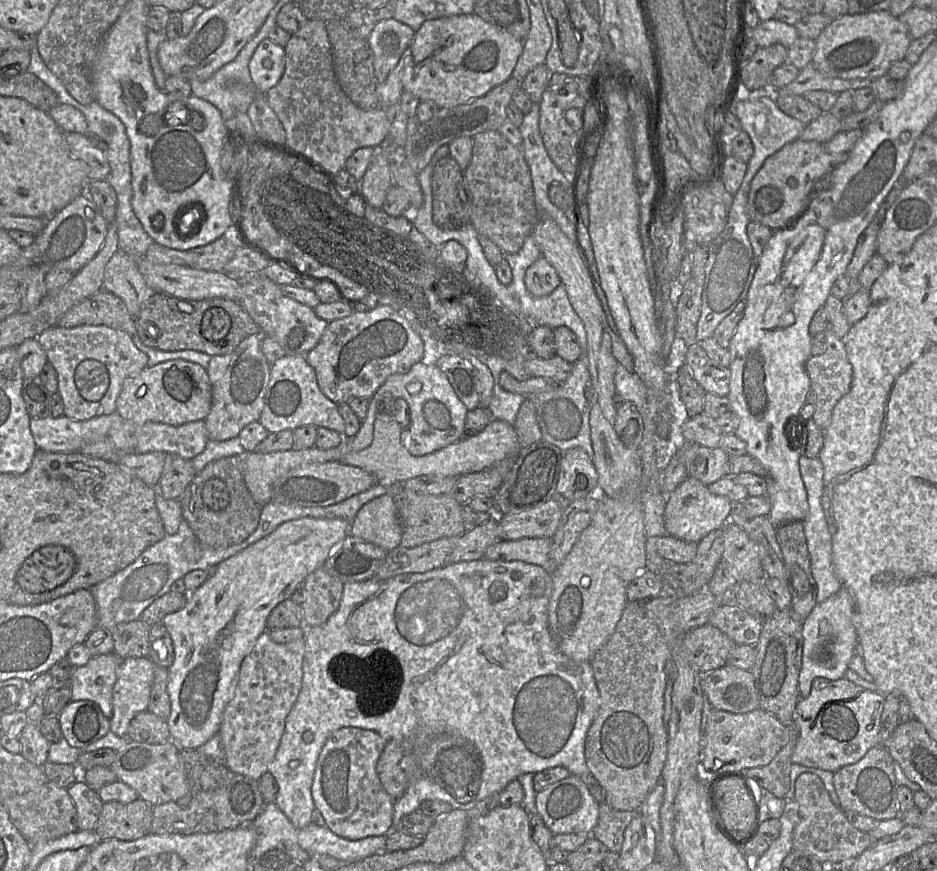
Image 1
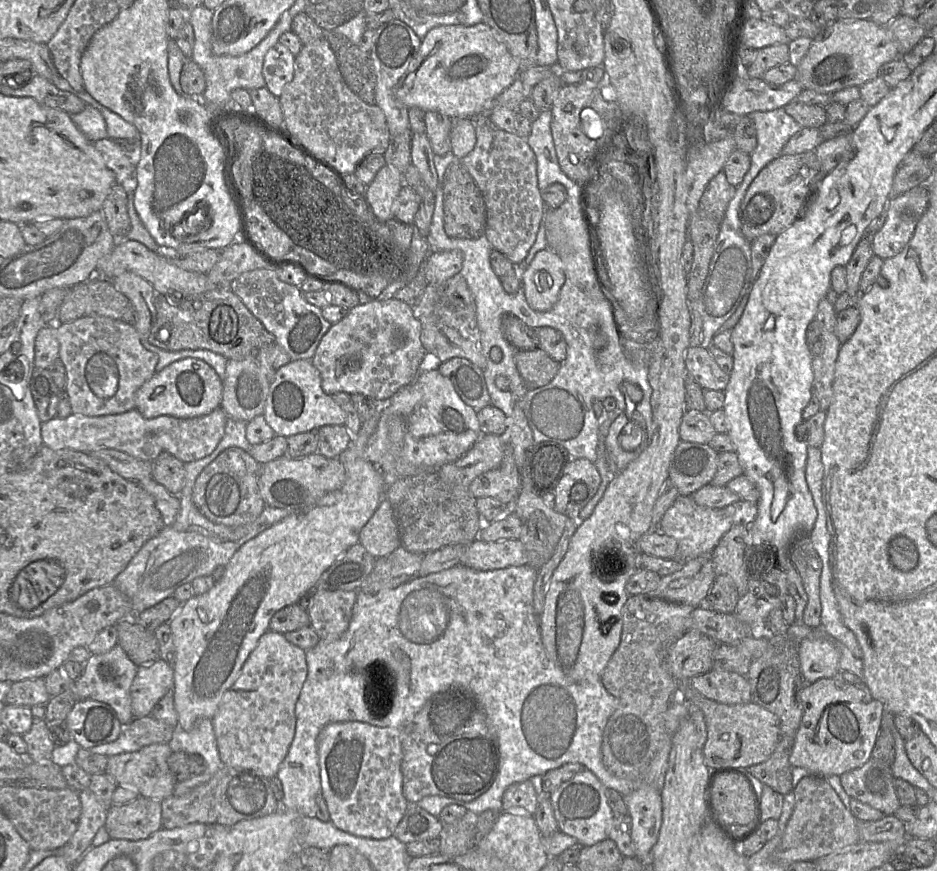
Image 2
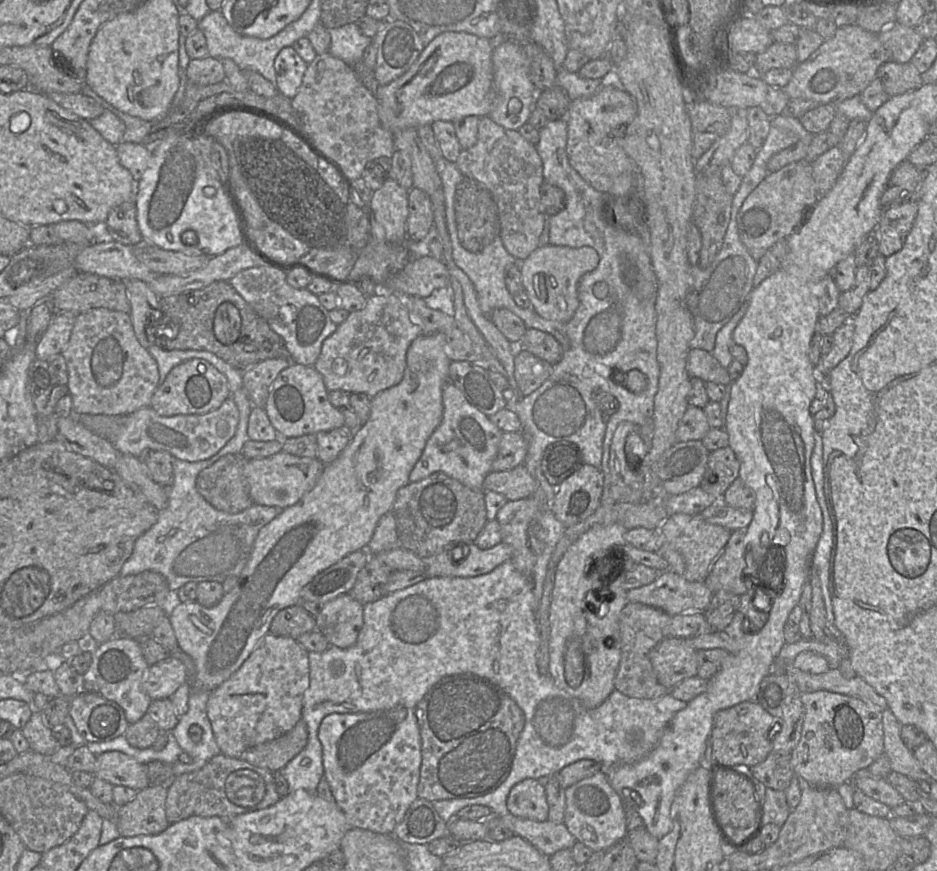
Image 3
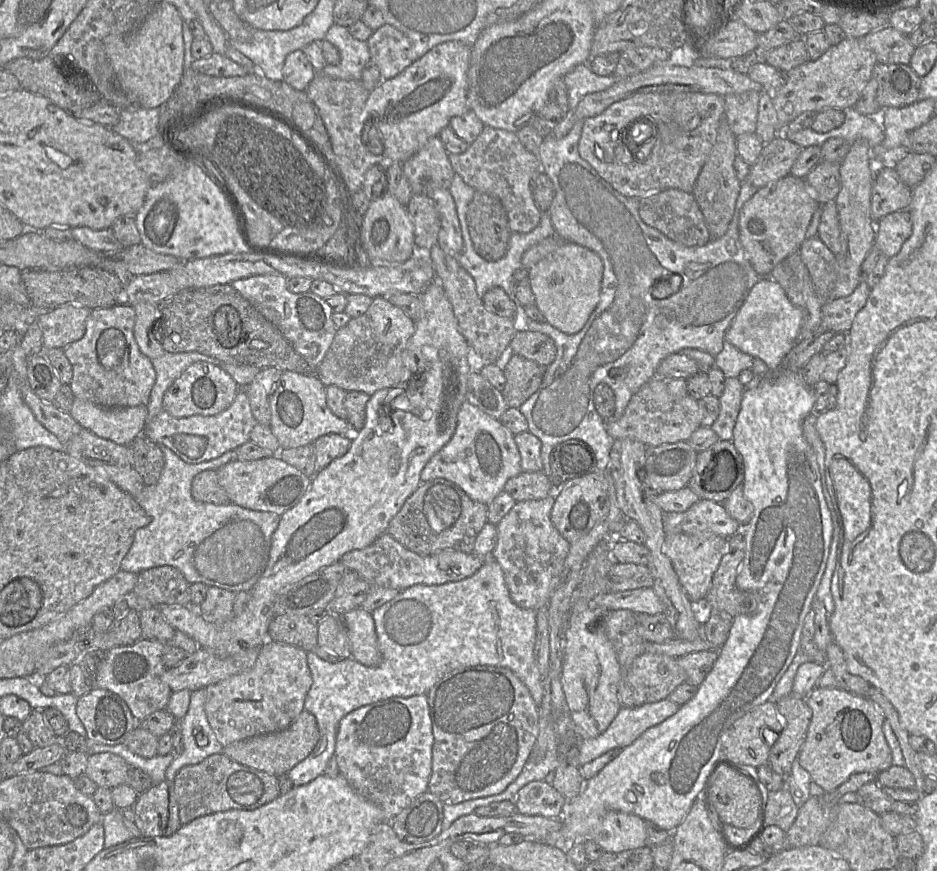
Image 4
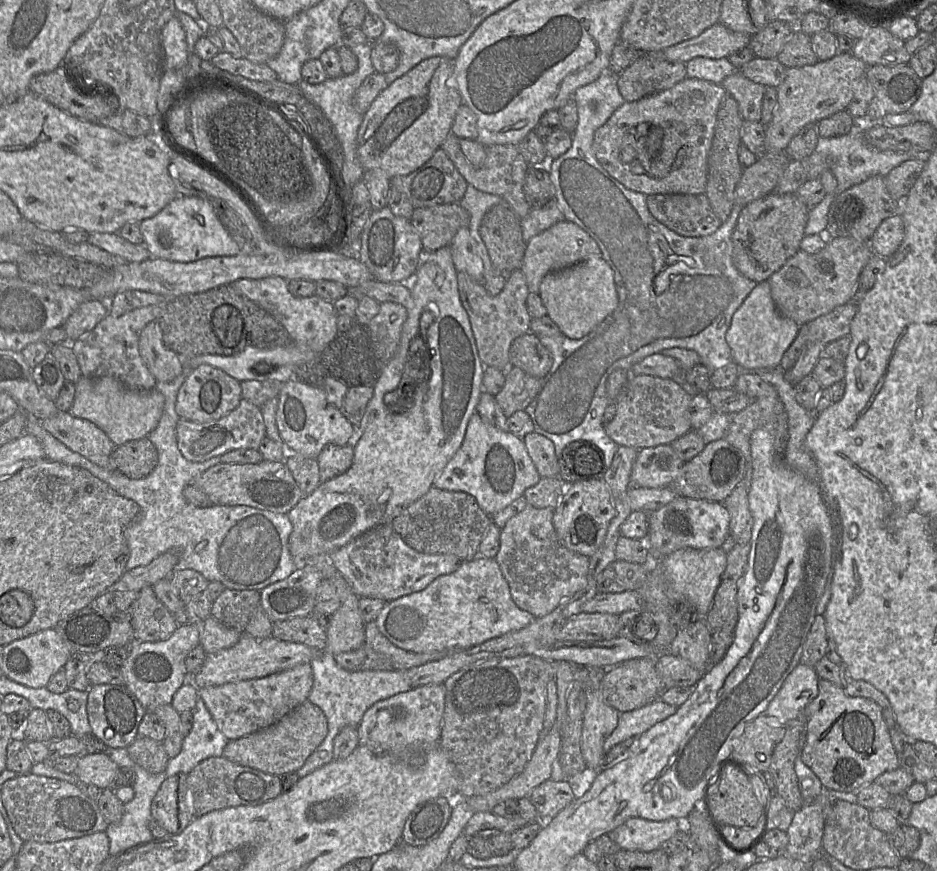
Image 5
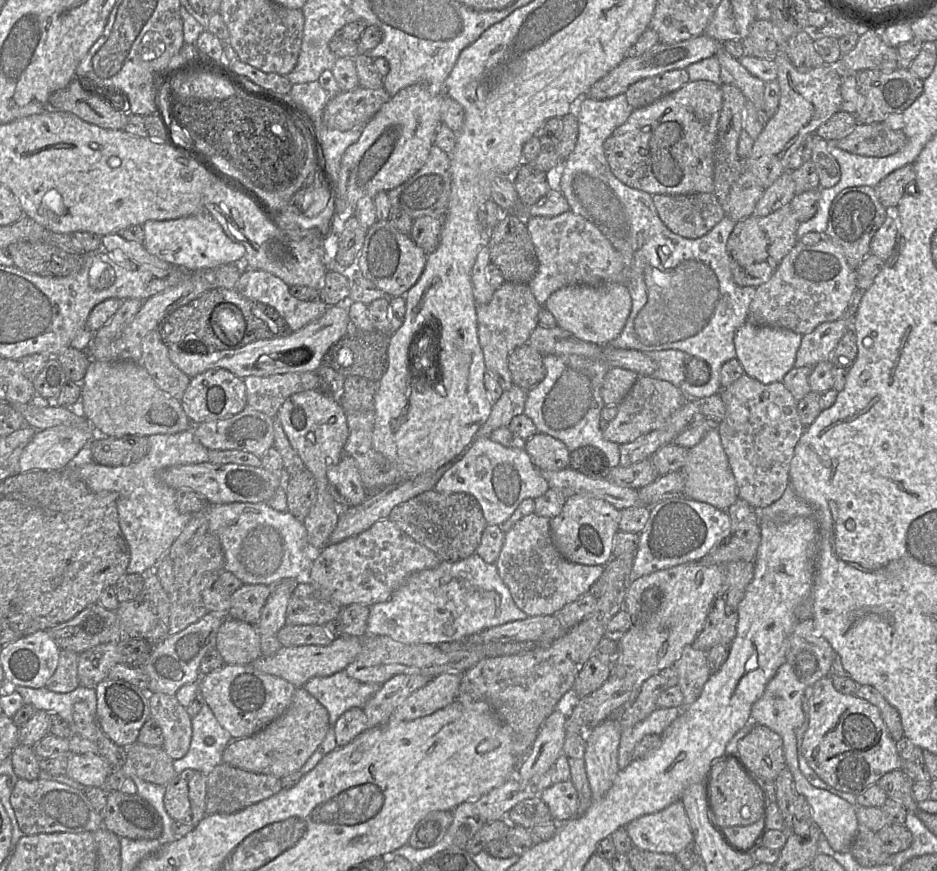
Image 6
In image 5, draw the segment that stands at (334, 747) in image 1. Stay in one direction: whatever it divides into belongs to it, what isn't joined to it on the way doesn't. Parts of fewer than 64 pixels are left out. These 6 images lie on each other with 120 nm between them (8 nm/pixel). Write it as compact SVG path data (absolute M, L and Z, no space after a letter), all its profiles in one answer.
M443 684L420 686L378 701L364 713L357 726L359 745L367 747L376 754L394 757L411 766L420 766L424 762L425 751L439 743L444 708L445 687Z

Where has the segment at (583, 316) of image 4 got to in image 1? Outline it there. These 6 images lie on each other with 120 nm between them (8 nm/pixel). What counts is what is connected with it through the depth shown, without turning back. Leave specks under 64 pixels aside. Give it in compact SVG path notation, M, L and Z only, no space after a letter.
M544 258L537 259L525 273L527 291L535 297L547 296L561 284L555 268Z

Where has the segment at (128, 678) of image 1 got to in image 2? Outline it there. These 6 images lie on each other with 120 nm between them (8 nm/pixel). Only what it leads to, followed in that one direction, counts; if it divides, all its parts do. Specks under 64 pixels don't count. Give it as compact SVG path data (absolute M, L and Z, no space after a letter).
M159 659L138 667L130 688L134 718L149 716L153 707L174 686L173 665Z

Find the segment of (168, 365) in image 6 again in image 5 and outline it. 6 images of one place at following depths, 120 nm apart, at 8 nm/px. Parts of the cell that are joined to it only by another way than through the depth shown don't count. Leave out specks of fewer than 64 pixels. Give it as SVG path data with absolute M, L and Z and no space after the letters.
M158 321L148 323L141 331L139 352L158 382L171 382L183 372L183 359L164 345Z

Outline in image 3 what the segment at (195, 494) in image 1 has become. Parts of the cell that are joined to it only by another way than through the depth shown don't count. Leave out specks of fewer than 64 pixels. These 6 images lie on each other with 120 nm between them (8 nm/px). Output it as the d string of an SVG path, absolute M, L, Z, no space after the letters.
M241 453L228 454L200 471L197 492L217 510L234 514L253 505L244 468L250 461Z

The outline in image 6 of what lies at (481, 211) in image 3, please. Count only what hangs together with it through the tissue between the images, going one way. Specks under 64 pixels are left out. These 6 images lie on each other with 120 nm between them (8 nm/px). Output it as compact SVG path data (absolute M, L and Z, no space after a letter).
M509 213L493 228L487 248L490 263L497 266L506 282L528 284L538 270L538 258L527 225Z

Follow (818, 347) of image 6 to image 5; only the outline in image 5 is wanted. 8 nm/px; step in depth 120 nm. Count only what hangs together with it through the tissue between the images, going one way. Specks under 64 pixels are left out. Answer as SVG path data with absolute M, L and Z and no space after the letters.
M848 302L801 326L796 338L784 353L779 368L784 371L790 369L808 343L821 342L827 345L849 335L851 322L857 311L858 305Z

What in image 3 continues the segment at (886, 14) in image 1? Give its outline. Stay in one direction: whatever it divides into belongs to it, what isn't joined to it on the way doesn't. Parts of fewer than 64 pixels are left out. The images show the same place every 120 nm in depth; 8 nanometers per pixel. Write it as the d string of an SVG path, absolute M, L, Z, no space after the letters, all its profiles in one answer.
M857 24L838 27L835 34L804 62L793 69L793 76L783 88L790 99L808 99L820 103L837 104L863 90L877 77L879 67L890 60L890 54L878 38Z

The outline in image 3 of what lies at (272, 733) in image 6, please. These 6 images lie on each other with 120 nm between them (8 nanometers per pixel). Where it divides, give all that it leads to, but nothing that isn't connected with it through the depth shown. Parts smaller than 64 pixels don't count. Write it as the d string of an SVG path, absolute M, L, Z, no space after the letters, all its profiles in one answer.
M301 718L284 735L249 748L239 759L274 773L281 771L289 761L297 756L305 748L307 740L307 725Z

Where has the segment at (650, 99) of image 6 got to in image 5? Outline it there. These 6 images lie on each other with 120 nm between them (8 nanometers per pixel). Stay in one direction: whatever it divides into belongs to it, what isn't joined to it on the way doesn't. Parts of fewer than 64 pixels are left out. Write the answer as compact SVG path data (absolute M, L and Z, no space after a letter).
M643 54L617 76L617 85L624 100L633 102L669 89L686 77L685 63Z

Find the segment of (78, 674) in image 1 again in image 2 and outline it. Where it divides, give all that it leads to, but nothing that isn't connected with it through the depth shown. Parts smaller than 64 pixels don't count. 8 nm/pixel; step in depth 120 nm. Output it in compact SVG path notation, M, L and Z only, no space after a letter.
M117 644L104 654L91 654L84 664L84 671L74 682L74 694L78 700L95 700L109 705L123 727L129 725L134 715L131 708L130 688L138 667Z

